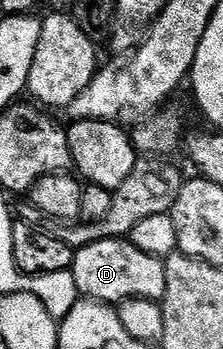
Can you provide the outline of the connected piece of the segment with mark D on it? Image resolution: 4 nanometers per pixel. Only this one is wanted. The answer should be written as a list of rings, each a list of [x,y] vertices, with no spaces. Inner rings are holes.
[[[129,239],[101,240],[77,249],[72,269],[79,293],[87,300],[118,305],[128,298],[148,298],[161,301],[166,285],[166,265],[163,257],[144,254]]]

